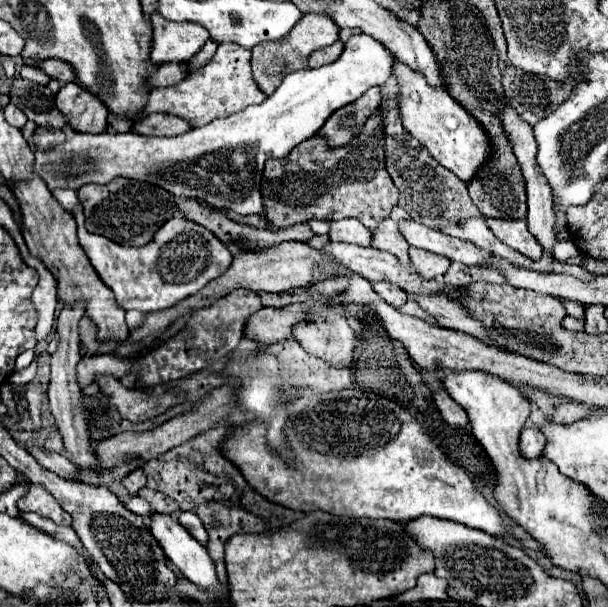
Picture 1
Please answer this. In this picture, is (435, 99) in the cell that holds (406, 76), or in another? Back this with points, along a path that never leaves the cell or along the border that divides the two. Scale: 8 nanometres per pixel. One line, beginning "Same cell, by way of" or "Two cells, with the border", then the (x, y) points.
Same cell, by way of (422, 89)

